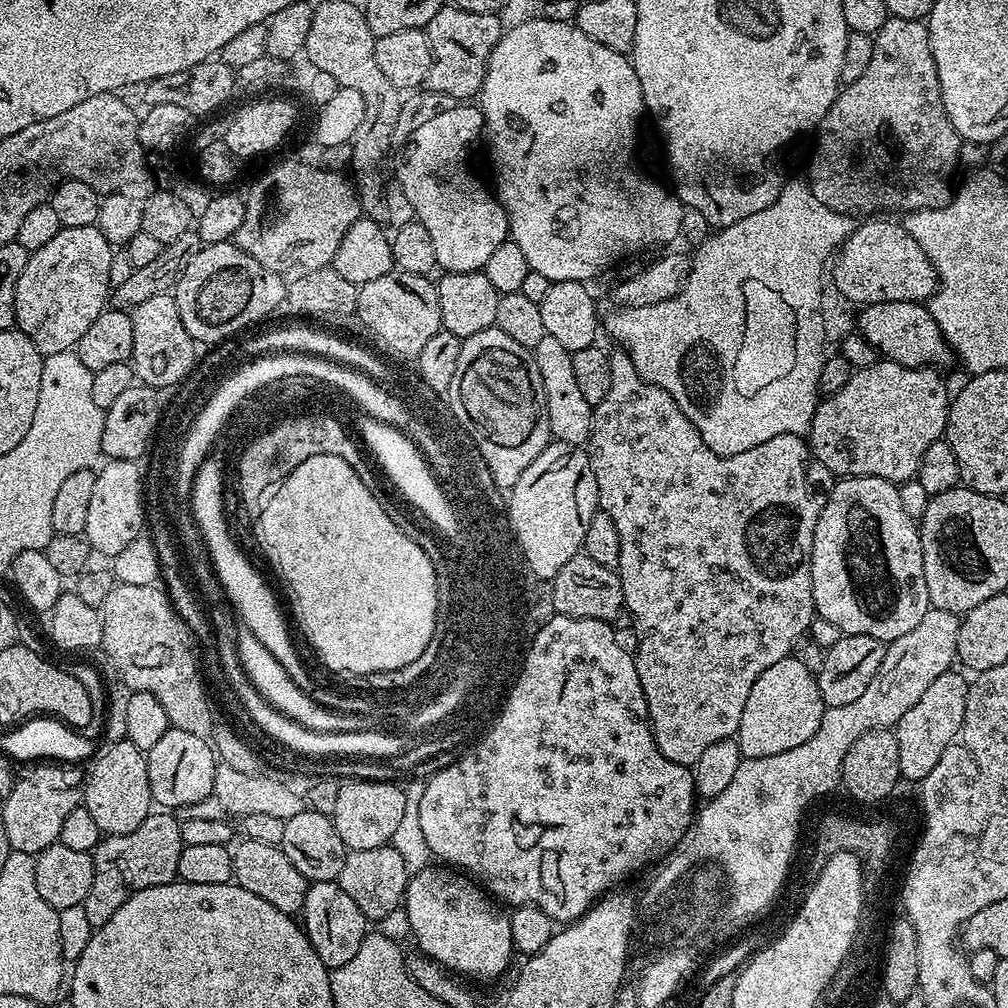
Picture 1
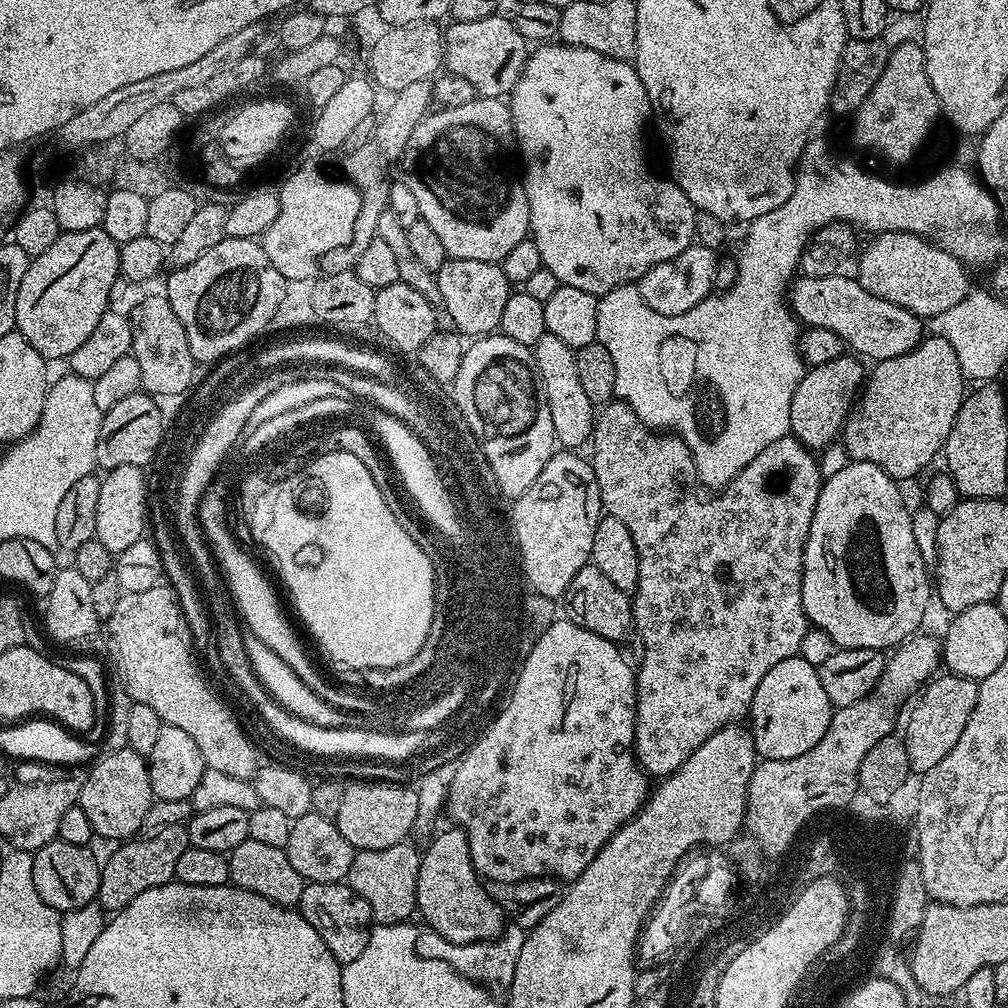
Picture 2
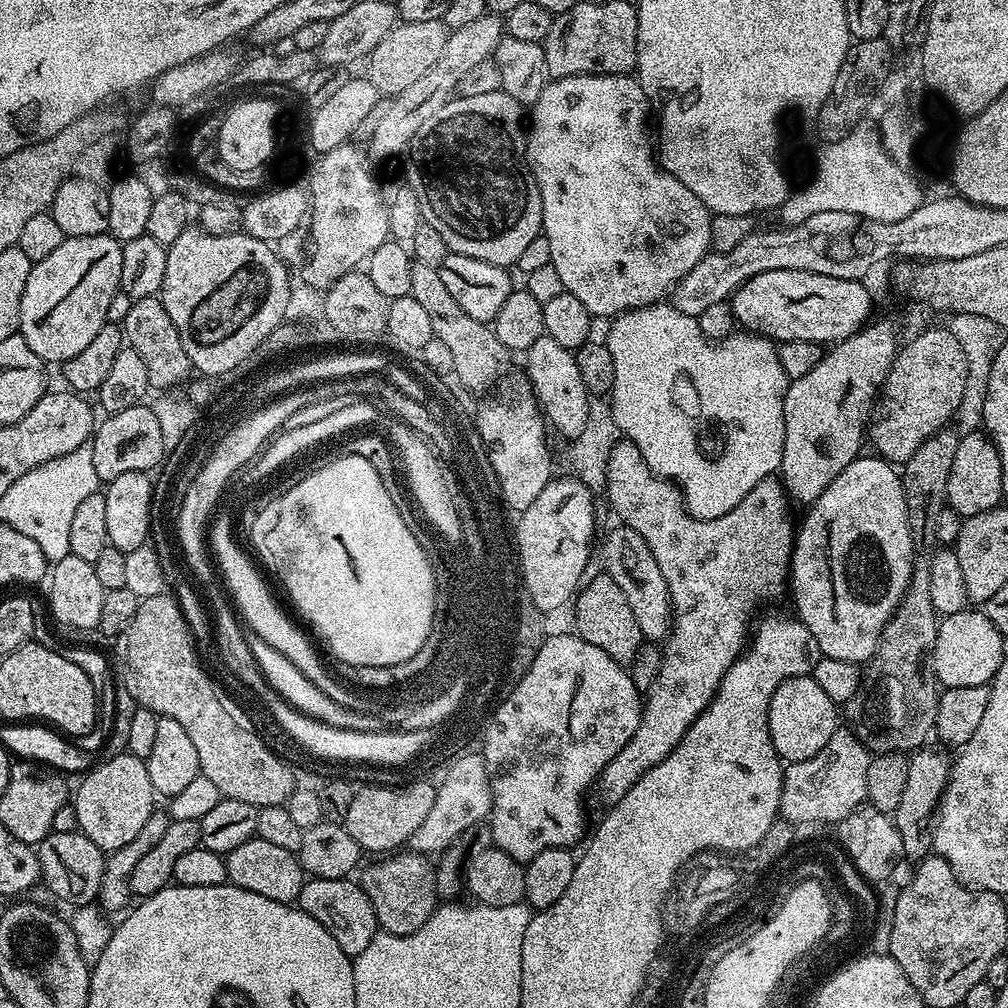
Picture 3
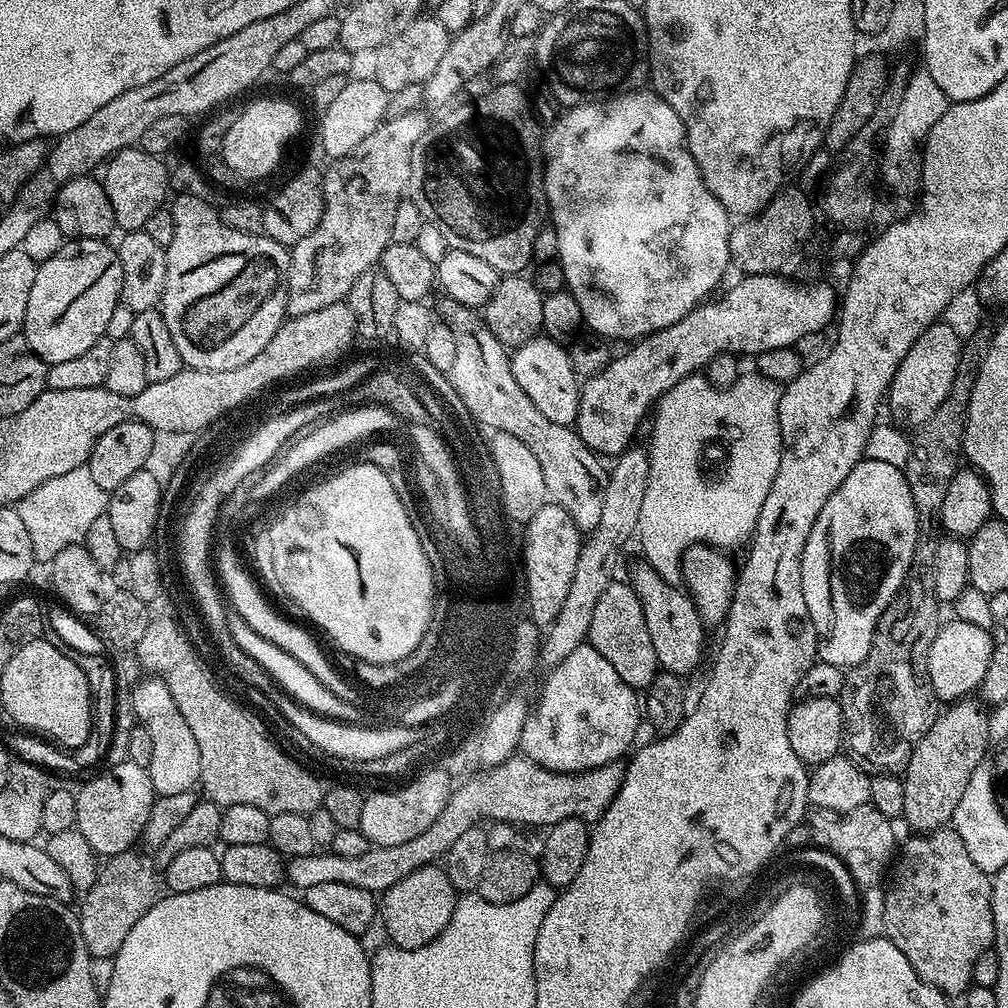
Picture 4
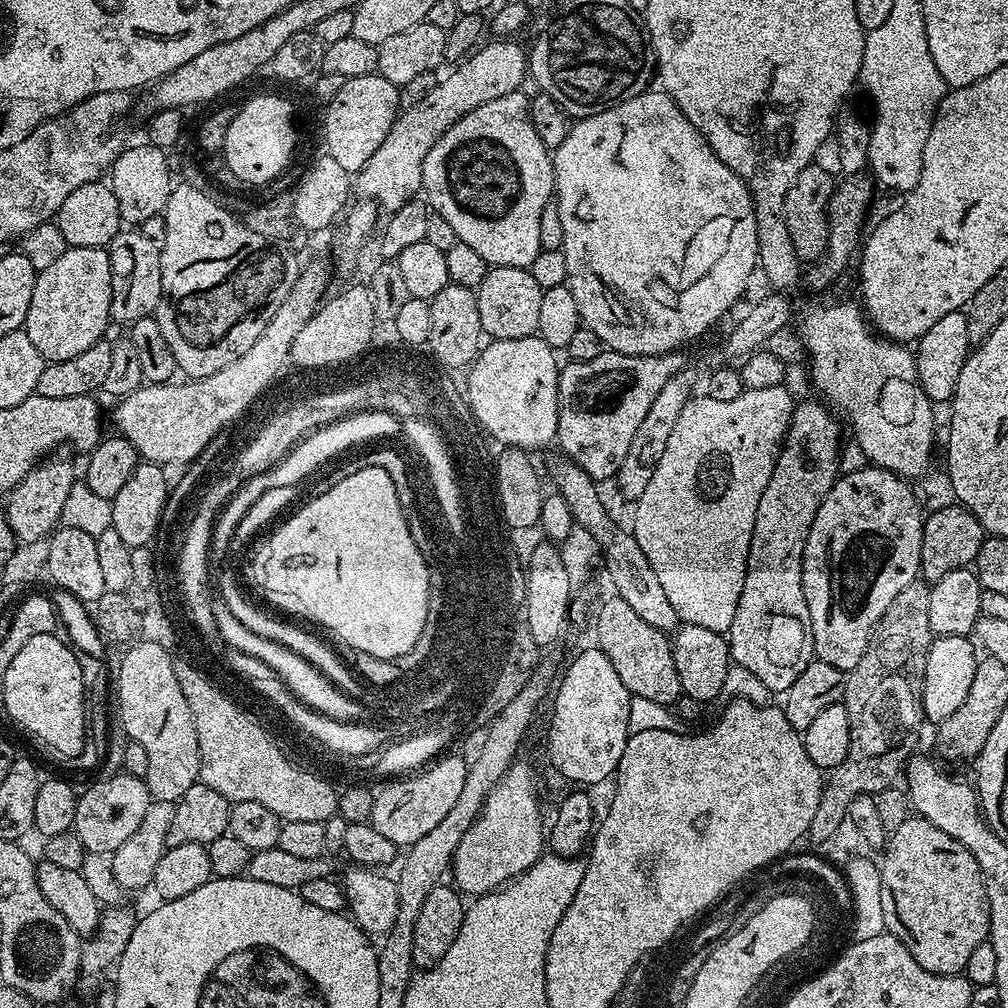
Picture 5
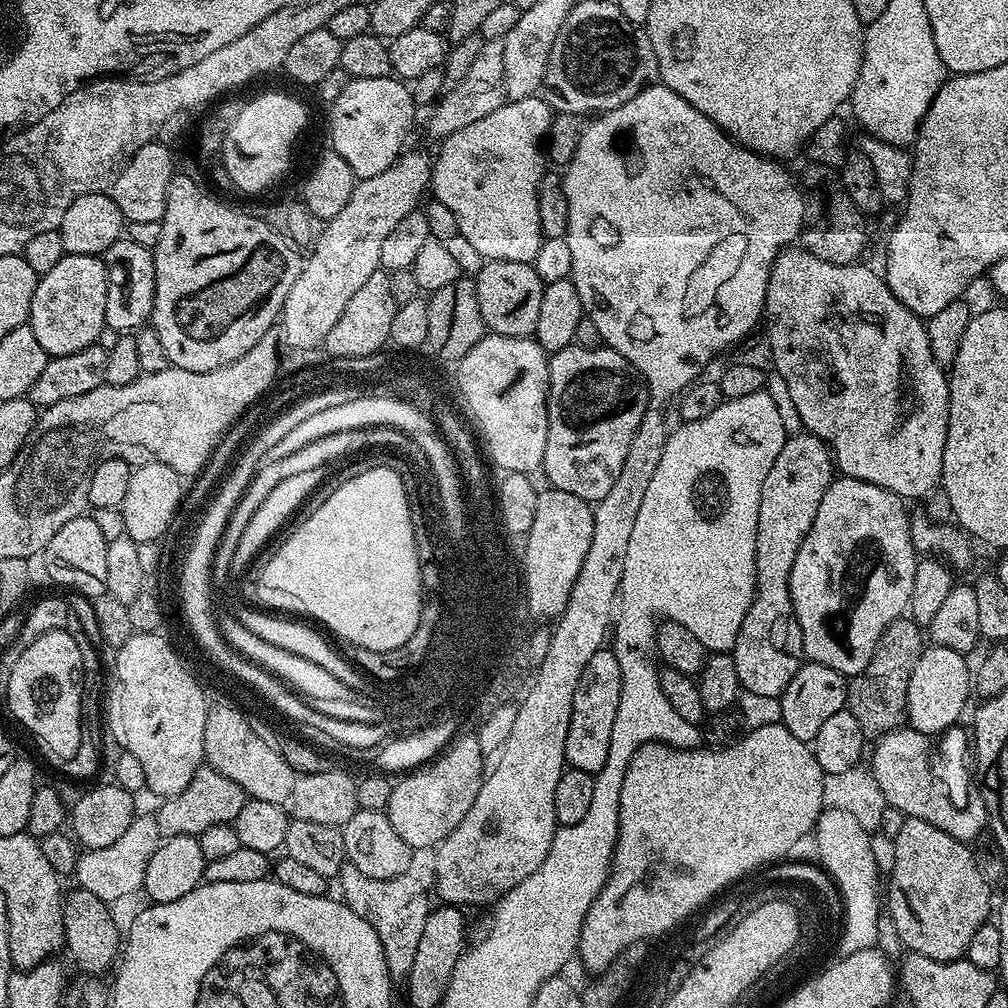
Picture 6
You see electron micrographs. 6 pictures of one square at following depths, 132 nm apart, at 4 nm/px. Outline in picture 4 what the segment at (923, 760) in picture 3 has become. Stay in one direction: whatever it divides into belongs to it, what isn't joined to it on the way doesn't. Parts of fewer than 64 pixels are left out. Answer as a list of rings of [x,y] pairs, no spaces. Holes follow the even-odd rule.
[[[979,699],[957,700],[945,708],[948,709],[937,715],[930,730],[926,730],[918,746],[914,746],[902,772],[906,794],[902,820],[916,834],[951,825],[954,810],[958,810],[958,802],[962,802],[962,793],[966,791],[966,782],[970,782],[970,774],[985,763],[984,755],[990,745],[989,713]]]

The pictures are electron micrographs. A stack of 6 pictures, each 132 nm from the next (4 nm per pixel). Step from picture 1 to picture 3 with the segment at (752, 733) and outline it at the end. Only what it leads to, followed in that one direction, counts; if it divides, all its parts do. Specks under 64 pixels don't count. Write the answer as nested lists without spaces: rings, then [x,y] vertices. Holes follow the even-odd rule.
[[[809,674],[807,676],[795,676],[784,680],[774,690],[770,698],[770,710],[768,711],[768,729],[770,738],[774,742],[774,750],[780,756],[781,761],[791,762],[814,758],[826,742],[830,742],[830,734],[834,734],[838,727],[838,705],[830,698],[826,698],[822,686]]]

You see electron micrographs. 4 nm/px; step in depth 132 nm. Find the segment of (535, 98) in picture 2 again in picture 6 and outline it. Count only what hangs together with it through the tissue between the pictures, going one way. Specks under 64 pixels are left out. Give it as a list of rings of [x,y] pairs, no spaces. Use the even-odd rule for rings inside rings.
[[[663,82],[653,83],[651,86],[644,88],[638,94],[634,94],[634,98],[630,98],[630,102],[622,102],[622,106],[618,106],[609,112],[599,113],[595,117],[596,120],[592,125],[585,127],[580,134],[578,142],[578,150],[574,150],[574,158],[563,169],[562,179],[564,181],[564,189],[566,190],[566,198],[570,202],[570,226],[568,227],[568,235],[566,237],[570,246],[570,262],[572,263],[571,279],[574,286],[578,290],[578,298],[582,298],[582,306],[584,307],[584,315],[590,318],[590,322],[594,322],[594,326],[598,326],[598,334],[601,341],[607,347],[614,349],[618,354],[622,354],[622,358],[626,358],[626,362],[630,362],[644,377],[647,386],[649,397],[653,401],[656,400],[660,404],[667,402],[671,396],[679,397],[689,386],[696,384],[705,374],[704,367],[715,358],[719,352],[724,352],[727,348],[735,346],[739,340],[744,340],[756,328],[756,323],[761,323],[764,315],[764,303],[766,302],[766,290],[770,282],[770,274],[774,262],[778,258],[778,254],[784,251],[785,248],[795,245],[801,239],[802,233],[806,227],[806,219],[808,208],[804,205],[804,196],[800,193],[800,188],[796,185],[796,180],[783,168],[779,159],[770,156],[760,156],[757,152],[751,152],[748,148],[743,148],[742,145],[731,140],[722,129],[714,122],[710,122],[710,118],[706,118],[706,114],[702,114],[698,110],[694,110],[694,106],[690,106],[690,102],[686,102],[686,98],[682,98],[678,94],[674,94],[674,90],[670,90]]]

